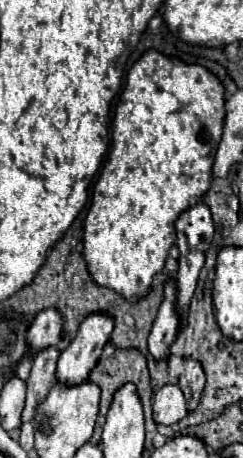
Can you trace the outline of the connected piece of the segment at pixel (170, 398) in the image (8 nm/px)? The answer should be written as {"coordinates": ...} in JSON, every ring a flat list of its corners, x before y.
{"coordinates":[[166,384,154,396,152,410,158,424,176,424,188,414,186,398,178,384]]}

